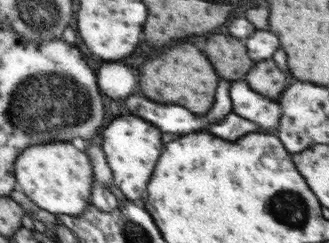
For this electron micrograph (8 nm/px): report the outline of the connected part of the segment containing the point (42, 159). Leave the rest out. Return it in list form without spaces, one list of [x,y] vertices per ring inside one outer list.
[[[69,140],[34,144],[18,158],[16,165],[19,184],[23,186],[29,198],[35,204],[53,215],[71,215],[78,217],[86,212],[91,205],[94,193],[94,166],[86,150],[81,151]]]

